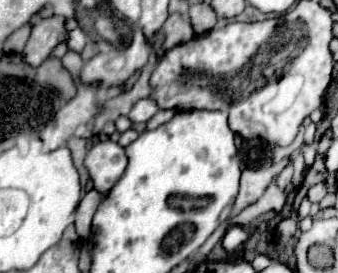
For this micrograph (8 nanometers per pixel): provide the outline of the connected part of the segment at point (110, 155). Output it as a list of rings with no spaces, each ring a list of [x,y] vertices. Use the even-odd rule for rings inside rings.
[[[111,139],[99,141],[89,149],[85,157],[85,167],[89,177],[93,179],[95,189],[105,195],[113,189],[113,185],[127,169],[125,149],[119,143],[113,143]]]

